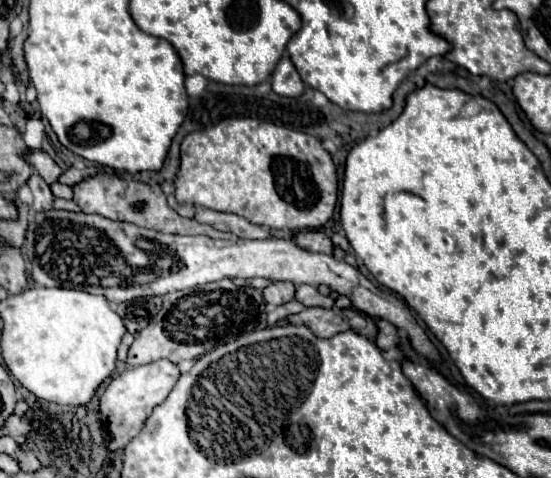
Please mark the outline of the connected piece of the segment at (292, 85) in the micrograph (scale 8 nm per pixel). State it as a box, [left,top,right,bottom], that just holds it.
[271,55,303,97]

